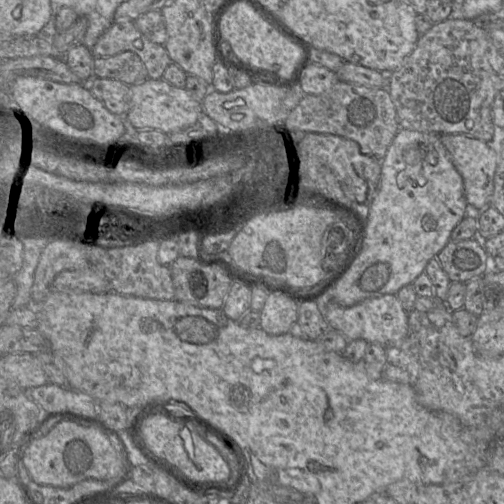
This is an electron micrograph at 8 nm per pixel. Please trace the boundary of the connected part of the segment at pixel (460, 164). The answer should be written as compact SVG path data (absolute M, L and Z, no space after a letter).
M449 133L441 134L439 137L455 168L463 178L467 204L478 210L485 210L487 206L491 205L494 175L498 163L497 150L490 143L465 134Z

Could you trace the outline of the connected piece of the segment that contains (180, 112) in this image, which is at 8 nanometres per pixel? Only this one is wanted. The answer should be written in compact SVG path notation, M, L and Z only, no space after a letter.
M150 79L130 86L130 109L126 115L138 130L159 130L166 134L184 130L194 124L202 110L202 100L195 99L185 88L178 88L164 79Z

